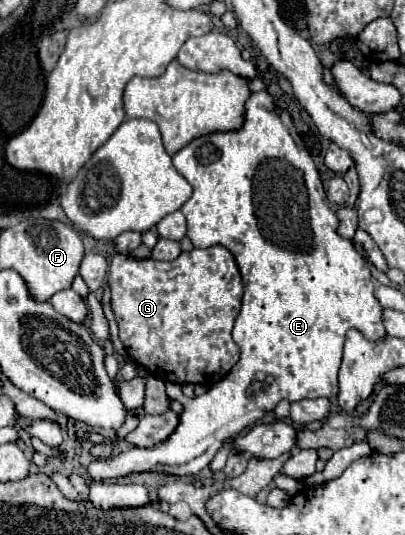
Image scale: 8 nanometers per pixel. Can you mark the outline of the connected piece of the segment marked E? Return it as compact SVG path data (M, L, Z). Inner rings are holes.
M266 91L260 93L252 93L250 99L246 101L246 119L244 119L244 127L238 131L228 131L228 133L210 133L204 137L194 139L192 143L188 143L184 149L180 149L174 155L174 167L178 169L180 175L186 177L186 181L192 185L194 193L192 197L182 205L182 213L188 221L188 237L194 243L194 247L210 247L210 245L224 245L236 259L240 275L242 275L242 285L244 285L244 299L242 299L242 309L236 317L234 323L234 331L232 337L236 341L236 345L242 349L242 357L240 361L234 365L234 369L218 383L214 383L204 395L200 397L187 397L181 392L181 385L166 381L165 391L169 398L179 401L184 405L184 411L178 417L178 425L174 429L174 433L168 435L168 439L160 441L154 447L134 447L128 451L118 453L116 457L110 459L92 459L90 465L86 467L88 475L92 477L92 481L106 481L106 479L122 479L126 475L132 473L144 473L144 471L154 471L154 473L168 473L168 475L196 475L200 473L204 467L208 467L208 463L214 459L216 451L224 445L226 439L234 437L236 433L240 433L242 429L246 429L248 425L254 425L256 421L264 419L266 413L272 413L274 407L278 405L278 401L286 399L290 403L306 399L306 397L334 397L338 395L338 369L340 369L340 361L342 361L342 347L344 347L344 339L346 339L346 331L350 329L358 329L368 341L384 341L386 339L386 331L382 325L382 305L380 301L374 297L374 281L370 275L370 267L366 263L366 259L356 253L352 241L342 239L338 235L338 225L340 219L336 215L336 211L330 211L330 207L326 205L326 193L318 175L318 169L313 161L309 150L303 145L303 141L296 130L292 117L280 109L274 101L274 97Z

